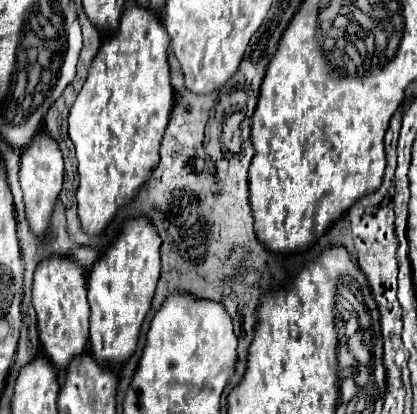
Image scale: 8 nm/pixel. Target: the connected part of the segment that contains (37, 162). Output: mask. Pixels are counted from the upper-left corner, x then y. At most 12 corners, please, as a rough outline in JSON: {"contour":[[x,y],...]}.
{"contour":[[46,132],[22,152],[26,220],[46,234],[62,190],[62,152]]}

